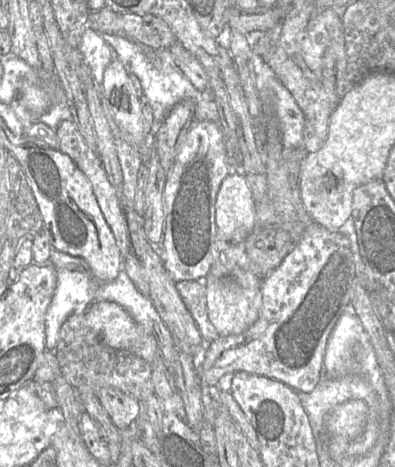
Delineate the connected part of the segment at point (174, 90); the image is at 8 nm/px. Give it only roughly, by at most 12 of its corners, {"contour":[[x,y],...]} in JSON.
{"contour":[[100,35],[140,81],[156,125],[170,108],[195,104],[194,119],[218,121],[210,95],[180,71],[158,70],[136,42]]}

